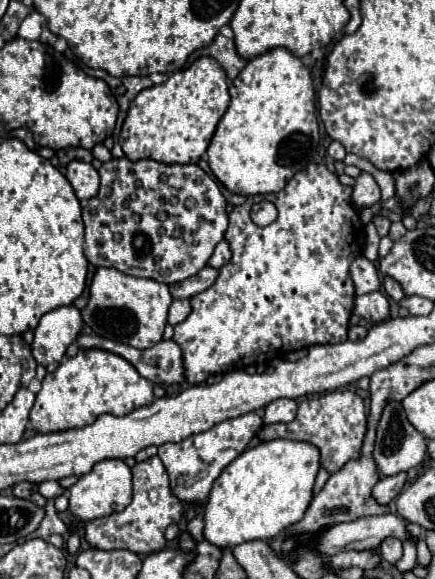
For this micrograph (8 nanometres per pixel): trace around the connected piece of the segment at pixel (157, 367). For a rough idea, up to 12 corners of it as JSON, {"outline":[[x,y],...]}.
{"outline":[[81,334],[81,350],[123,356],[153,384],[185,382],[179,344],[161,340],[139,350],[97,334]]}

